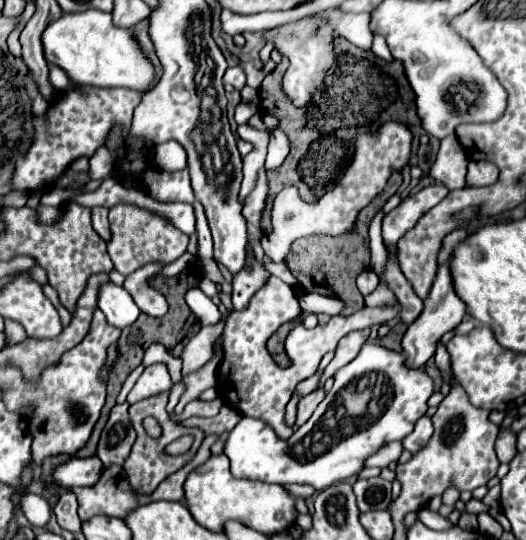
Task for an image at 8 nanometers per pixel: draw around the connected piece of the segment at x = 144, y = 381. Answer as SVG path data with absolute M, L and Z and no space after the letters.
M154 363L144 369L140 379L136 381L134 389L128 395L128 403L138 403L142 397L152 397L154 393L168 391L172 387L168 367L164 363Z

